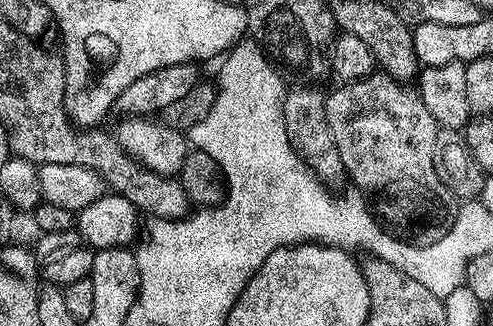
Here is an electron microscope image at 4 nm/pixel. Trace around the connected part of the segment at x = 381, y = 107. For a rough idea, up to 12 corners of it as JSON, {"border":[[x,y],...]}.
{"border":[[381,70],[326,113],[348,180],[456,200],[417,87]]}

